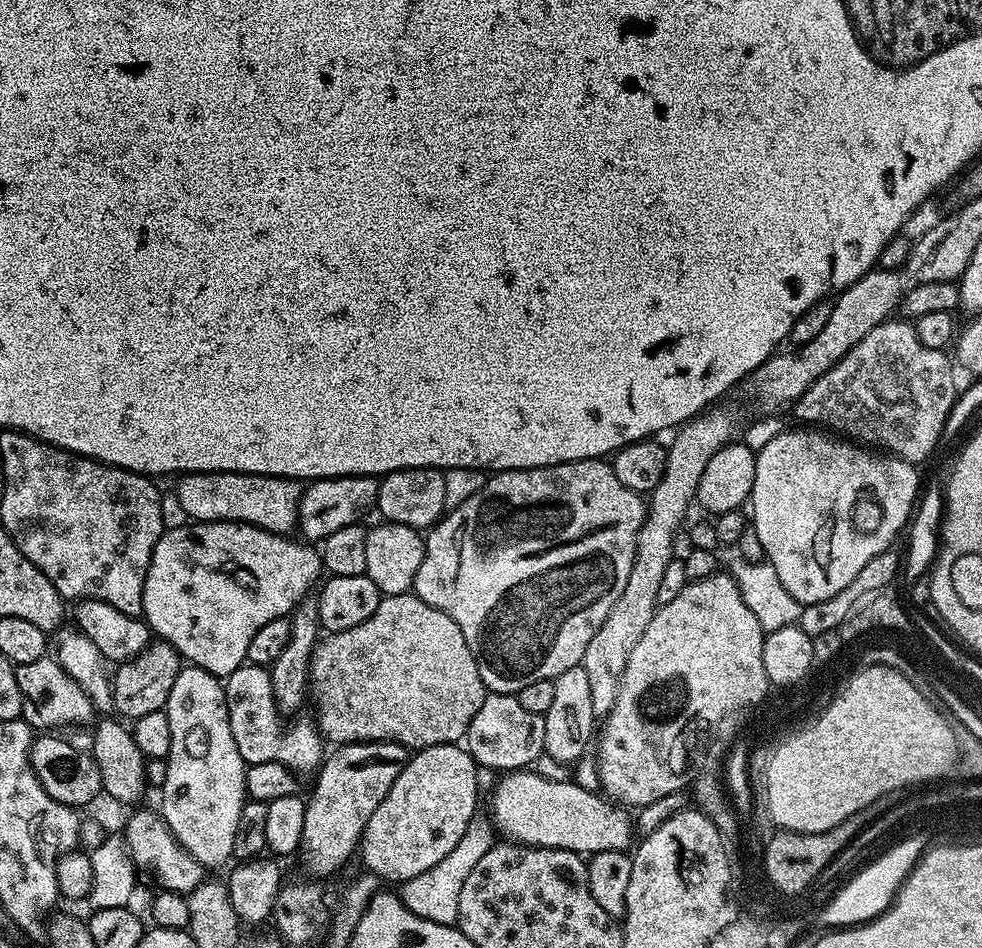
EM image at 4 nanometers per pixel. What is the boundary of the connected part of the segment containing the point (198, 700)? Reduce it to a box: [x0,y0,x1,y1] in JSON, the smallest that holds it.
[158,667,248,870]

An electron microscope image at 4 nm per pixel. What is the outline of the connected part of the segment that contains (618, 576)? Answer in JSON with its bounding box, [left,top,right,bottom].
[412,459,645,694]

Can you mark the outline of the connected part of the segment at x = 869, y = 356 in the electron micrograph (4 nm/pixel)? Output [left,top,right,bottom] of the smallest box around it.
[794,318,957,466]

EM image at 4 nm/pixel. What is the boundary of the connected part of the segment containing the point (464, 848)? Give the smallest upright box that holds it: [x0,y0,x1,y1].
[399,818,494,925]

